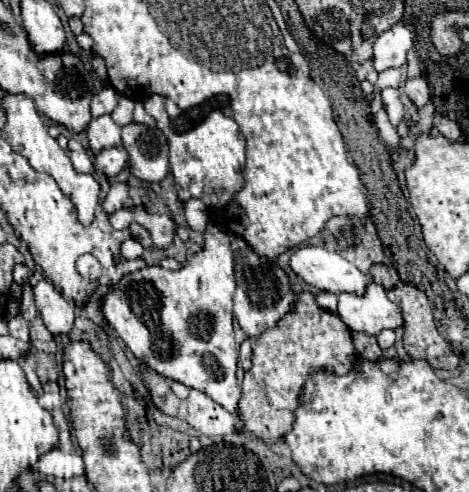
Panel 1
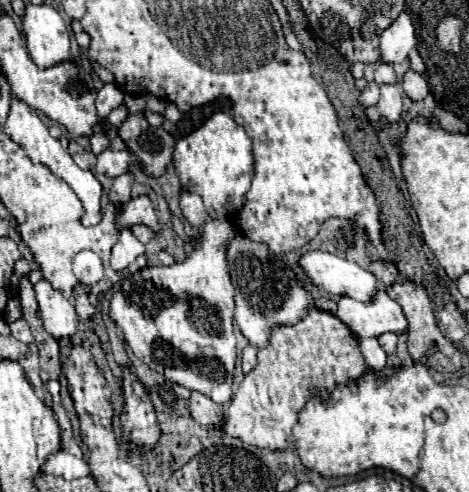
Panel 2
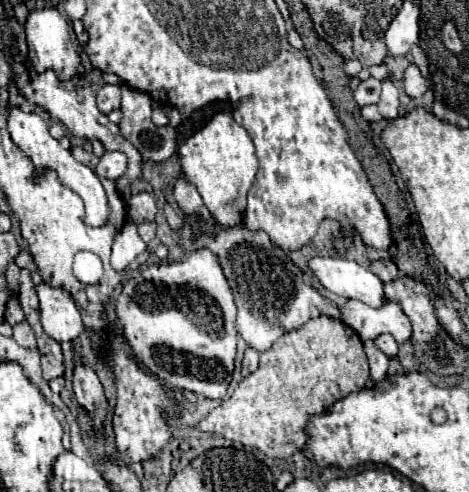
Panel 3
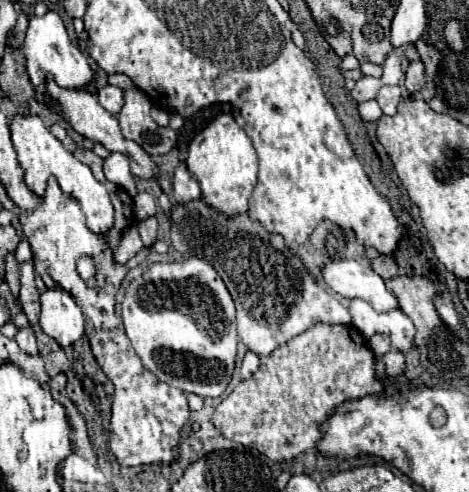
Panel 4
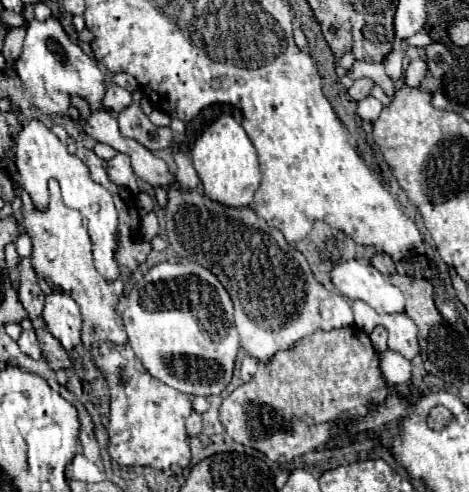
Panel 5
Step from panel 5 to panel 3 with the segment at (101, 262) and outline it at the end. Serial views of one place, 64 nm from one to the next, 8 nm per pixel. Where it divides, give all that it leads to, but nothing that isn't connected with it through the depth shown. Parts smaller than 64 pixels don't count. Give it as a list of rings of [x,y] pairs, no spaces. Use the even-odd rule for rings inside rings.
[[[12,106],[10,114],[8,114],[8,132],[10,132],[12,140],[20,146],[20,150],[24,150],[24,154],[34,162],[34,166],[46,166],[46,168],[54,170],[58,174],[60,182],[64,186],[68,186],[70,190],[74,190],[82,198],[82,202],[86,206],[84,224],[88,224],[88,226],[102,226],[108,220],[108,212],[110,210],[108,210],[106,194],[104,194],[104,188],[102,188],[98,176],[88,166],[84,166],[78,160],[74,160],[70,150],[62,148],[62,144],[50,136],[46,122],[36,112],[22,110],[20,106]]]

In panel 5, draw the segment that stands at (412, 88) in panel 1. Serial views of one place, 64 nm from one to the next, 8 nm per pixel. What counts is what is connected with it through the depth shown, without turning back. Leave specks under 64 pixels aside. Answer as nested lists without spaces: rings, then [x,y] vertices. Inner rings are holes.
[[[414,60],[408,64],[406,72],[404,72],[404,78],[406,78],[406,86],[410,88],[418,88],[420,82],[424,80],[426,76],[426,62],[424,60]]]

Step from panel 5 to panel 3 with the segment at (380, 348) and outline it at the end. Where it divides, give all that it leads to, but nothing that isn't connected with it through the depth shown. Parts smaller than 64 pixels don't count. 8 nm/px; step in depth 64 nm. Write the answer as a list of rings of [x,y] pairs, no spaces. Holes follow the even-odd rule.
[[[382,334],[382,336],[378,336],[378,338],[376,338],[376,346],[378,346],[386,356],[396,356],[396,352],[398,352],[398,344],[396,344],[396,340],[394,340],[392,334]]]

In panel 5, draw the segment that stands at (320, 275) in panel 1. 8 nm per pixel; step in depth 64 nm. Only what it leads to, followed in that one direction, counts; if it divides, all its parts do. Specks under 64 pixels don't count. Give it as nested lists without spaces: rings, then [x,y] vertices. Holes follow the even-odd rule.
[[[356,260],[340,262],[330,270],[330,280],[346,298],[364,300],[378,314],[404,312],[402,292],[388,284],[372,264],[362,264]]]

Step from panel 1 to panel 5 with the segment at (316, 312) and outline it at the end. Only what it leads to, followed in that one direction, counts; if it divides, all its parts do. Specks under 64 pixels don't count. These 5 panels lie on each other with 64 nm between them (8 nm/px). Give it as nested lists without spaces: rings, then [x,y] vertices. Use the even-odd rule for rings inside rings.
[[[356,326],[328,332],[316,330],[288,350],[276,352],[270,362],[262,362],[254,380],[238,386],[230,396],[226,396],[220,406],[220,422],[232,440],[260,450],[274,462],[290,462],[294,456],[302,456],[324,446],[330,438],[330,428],[334,422],[364,416],[368,406],[382,402],[388,392],[390,390],[378,368],[378,354],[372,350],[372,342],[366,332]]]

